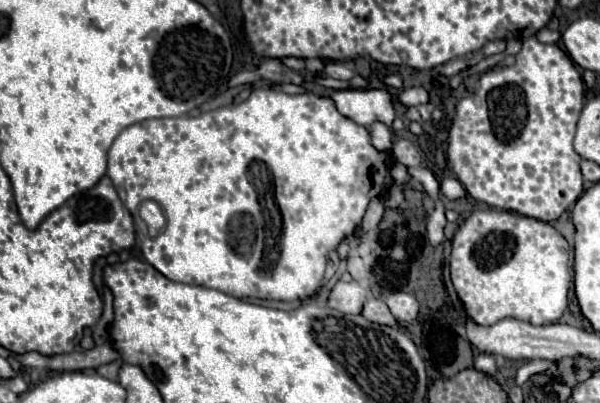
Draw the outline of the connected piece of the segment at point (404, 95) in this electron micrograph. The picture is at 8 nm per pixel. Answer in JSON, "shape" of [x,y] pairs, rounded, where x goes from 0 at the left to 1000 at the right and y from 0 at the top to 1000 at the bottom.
{"shape":[[[685,216],[685,221],[675,221],[662,236],[662,251],[675,266],[688,266],[688,261],[708,261],[715,251],[715,231],[712,221],[705,216]]]}

